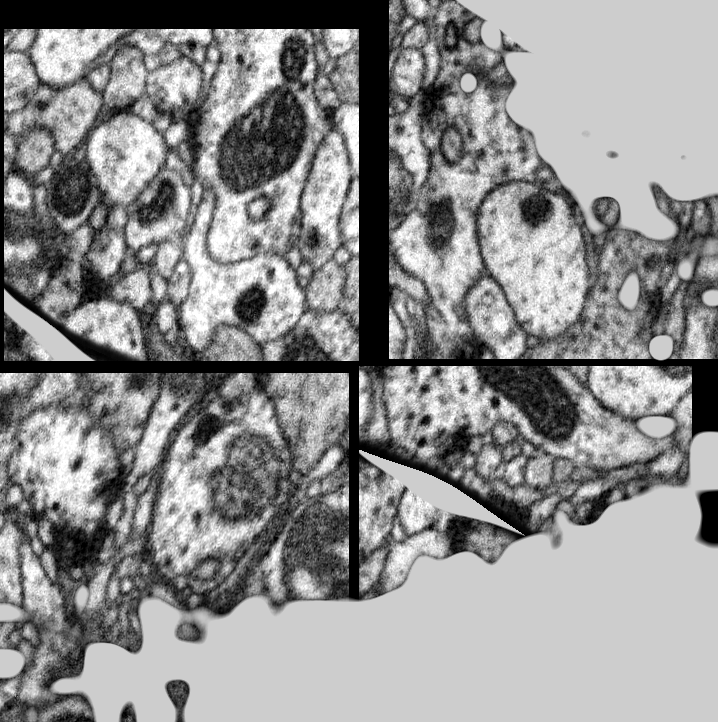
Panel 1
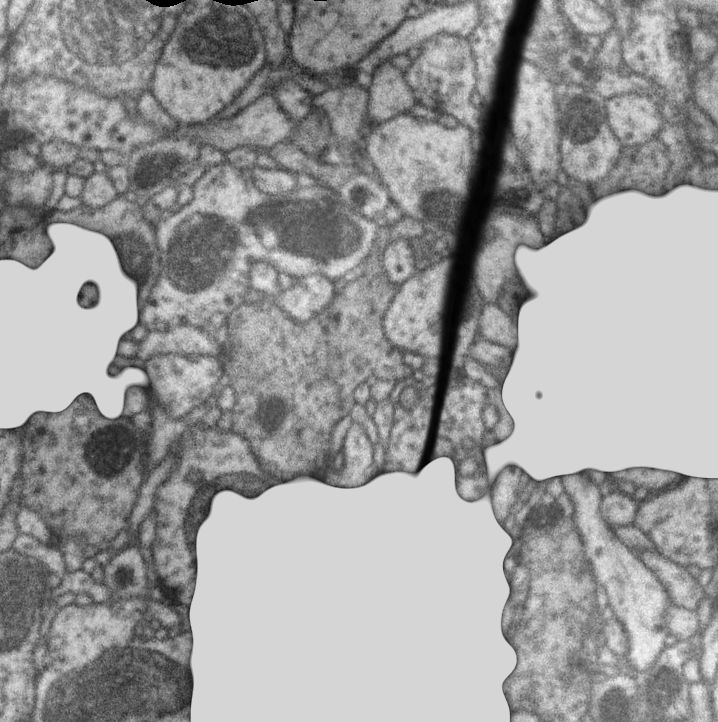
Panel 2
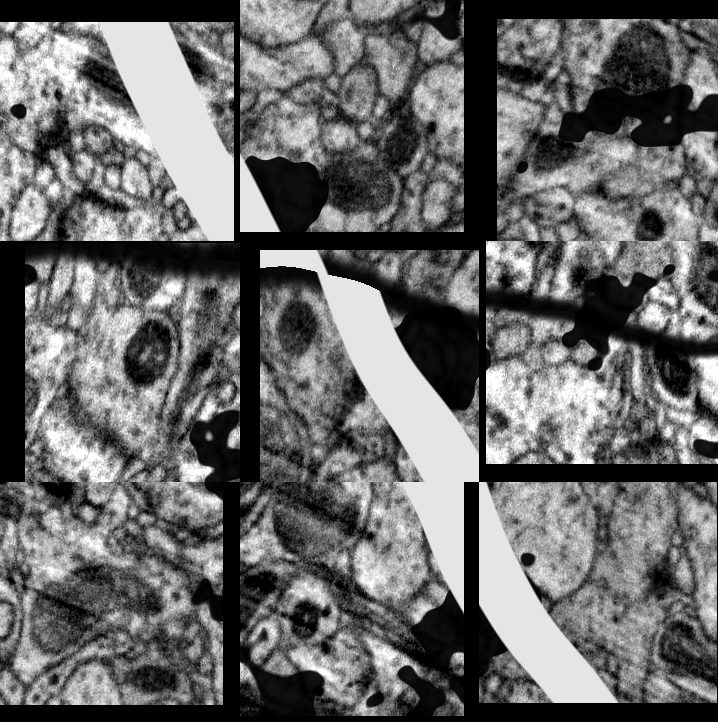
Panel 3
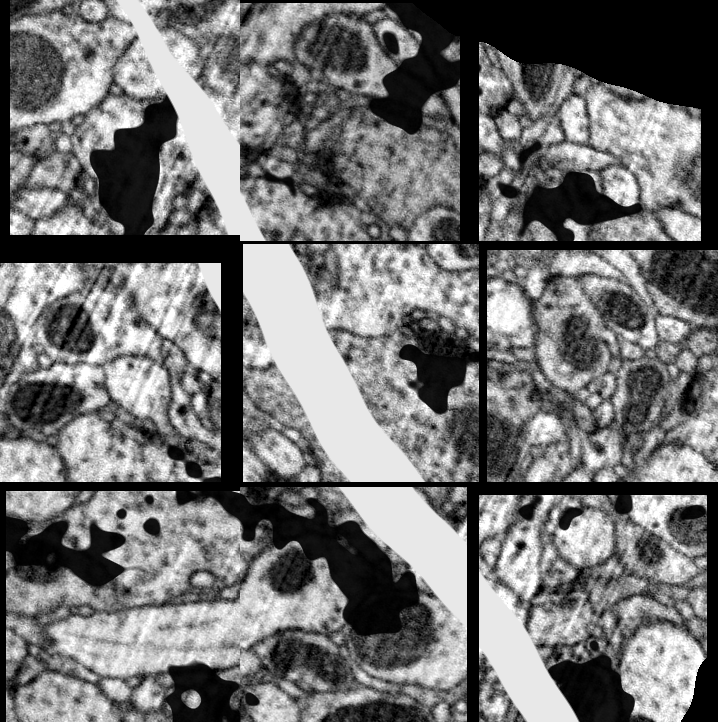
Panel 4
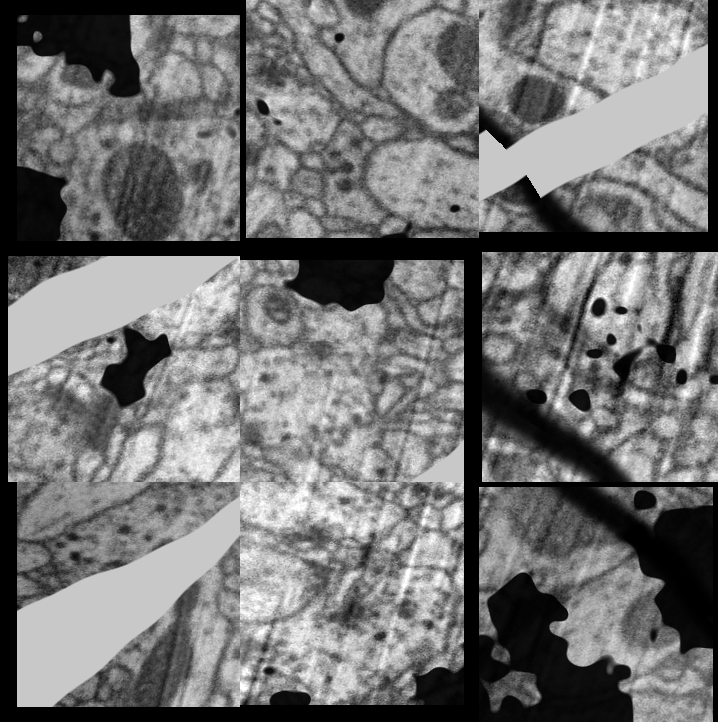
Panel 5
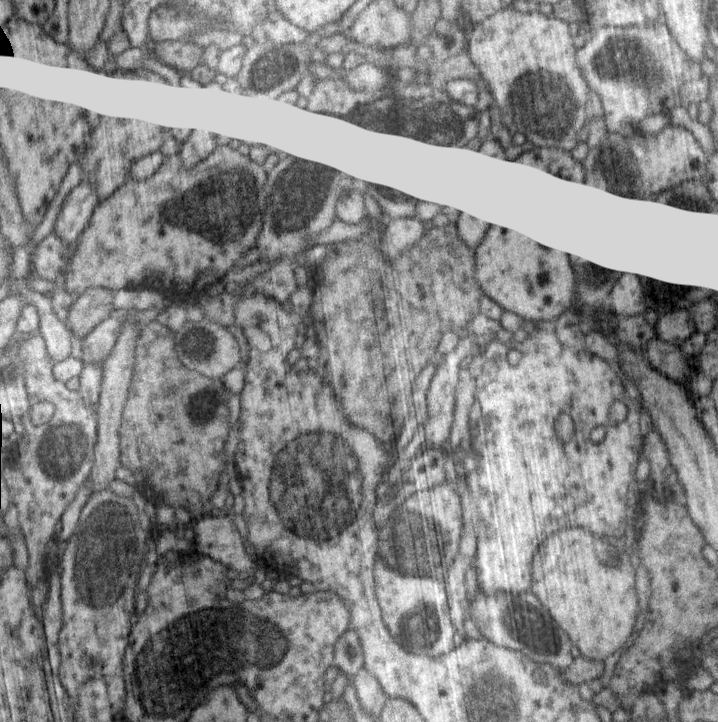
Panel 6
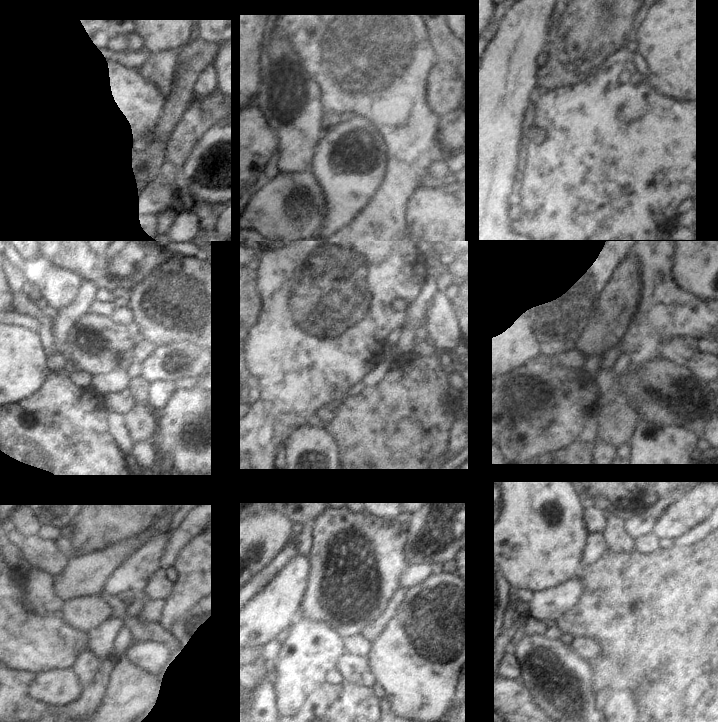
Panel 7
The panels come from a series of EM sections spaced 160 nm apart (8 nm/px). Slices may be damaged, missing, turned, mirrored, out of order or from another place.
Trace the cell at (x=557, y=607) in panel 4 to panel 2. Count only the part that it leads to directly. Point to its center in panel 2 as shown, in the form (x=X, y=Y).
(x=391, y=96)

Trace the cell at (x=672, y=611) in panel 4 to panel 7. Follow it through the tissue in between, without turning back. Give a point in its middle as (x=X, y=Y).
(x=159, y=67)

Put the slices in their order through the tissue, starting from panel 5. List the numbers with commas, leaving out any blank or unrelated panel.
5, 1, 3, 2, 6, 7, 4

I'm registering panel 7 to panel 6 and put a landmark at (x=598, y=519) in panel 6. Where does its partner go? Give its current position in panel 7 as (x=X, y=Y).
(x=621, y=75)

